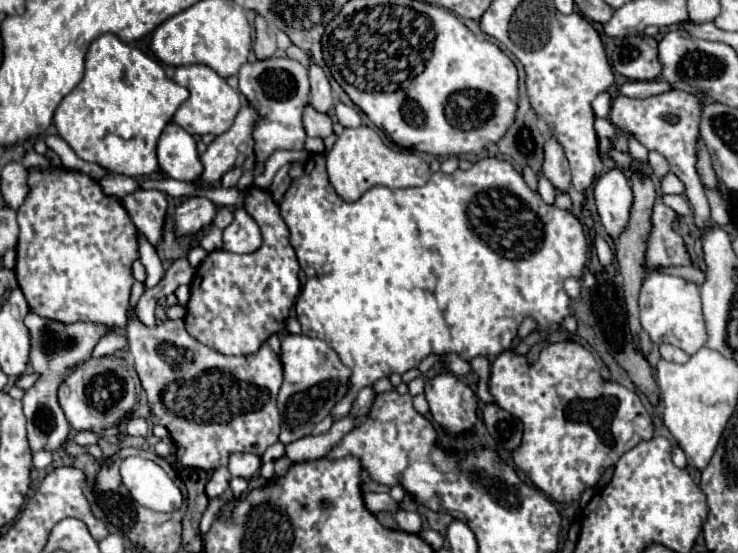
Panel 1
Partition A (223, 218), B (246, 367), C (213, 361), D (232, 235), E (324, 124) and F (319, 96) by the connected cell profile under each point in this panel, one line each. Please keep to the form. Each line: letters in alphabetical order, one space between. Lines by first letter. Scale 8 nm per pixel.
A
B C
D
E
F

